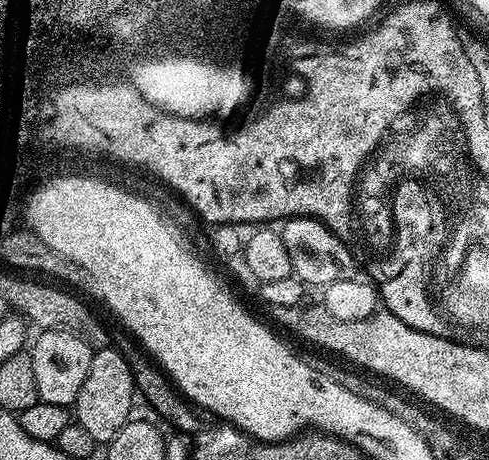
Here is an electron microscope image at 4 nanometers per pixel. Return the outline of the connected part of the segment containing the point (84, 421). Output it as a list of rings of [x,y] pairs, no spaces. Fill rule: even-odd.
[[[98,348],[91,359],[87,379],[83,379],[83,387],[79,387],[75,406],[76,424],[81,425],[95,443],[113,441],[115,435],[119,435],[119,431],[134,416],[133,397],[135,398],[133,372],[127,359],[117,348]]]

